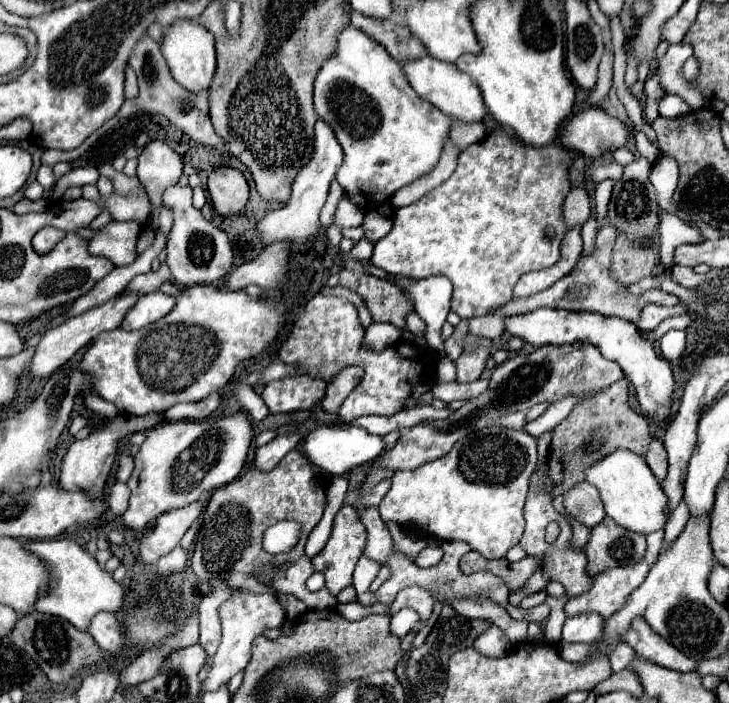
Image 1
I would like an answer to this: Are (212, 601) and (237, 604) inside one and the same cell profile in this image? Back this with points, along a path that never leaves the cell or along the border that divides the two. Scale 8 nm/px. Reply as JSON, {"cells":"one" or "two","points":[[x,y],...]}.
{"cells":"two","points":[[204,681],[210,672],[213,656],[215,656],[222,642],[222,626],[218,609],[237,590]]}

